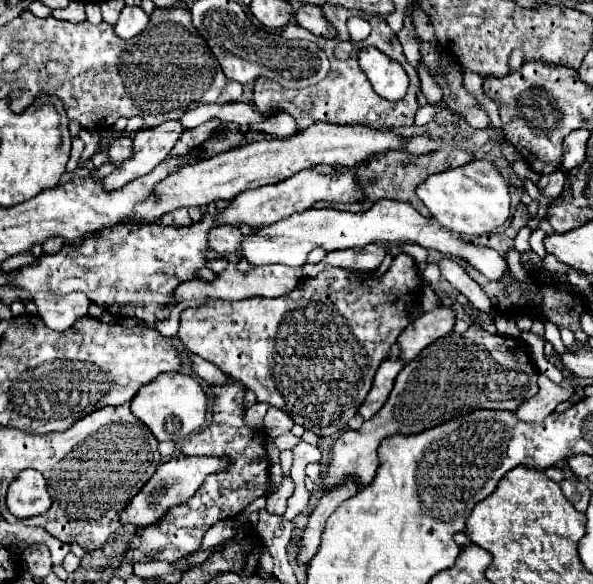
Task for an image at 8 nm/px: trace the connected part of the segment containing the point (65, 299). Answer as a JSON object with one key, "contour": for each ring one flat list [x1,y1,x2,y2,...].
{"contour":[[37,292,33,294,33,302,41,320,57,332,65,332,73,326,75,320,89,314,89,298,81,292,71,292,65,296]]}

